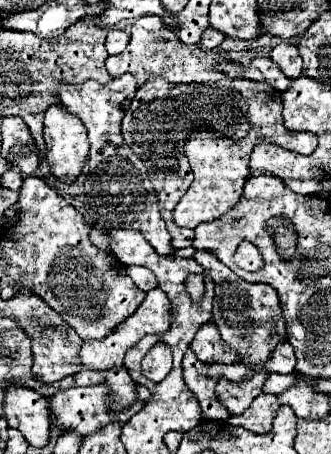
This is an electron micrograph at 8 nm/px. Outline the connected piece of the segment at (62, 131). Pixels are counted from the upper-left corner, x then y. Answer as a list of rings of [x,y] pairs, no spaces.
[[[51,106],[45,114],[45,160],[49,164],[49,170],[55,178],[59,178],[63,184],[73,184],[85,166],[85,158],[89,156],[89,138],[83,122],[79,118],[73,118],[63,106]]]

